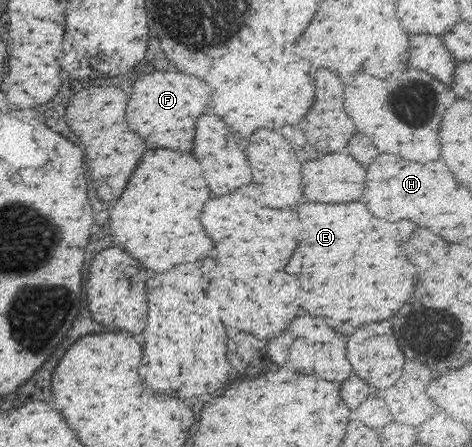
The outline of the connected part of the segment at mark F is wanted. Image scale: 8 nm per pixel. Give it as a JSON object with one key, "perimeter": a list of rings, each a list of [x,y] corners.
{"perimeter":[[[162,71],[158,75],[148,75],[142,81],[134,83],[128,101],[128,125],[134,133],[144,137],[148,143],[168,149],[182,149],[192,151],[194,143],[194,123],[200,115],[204,115],[208,105],[208,85],[184,73]]]}

